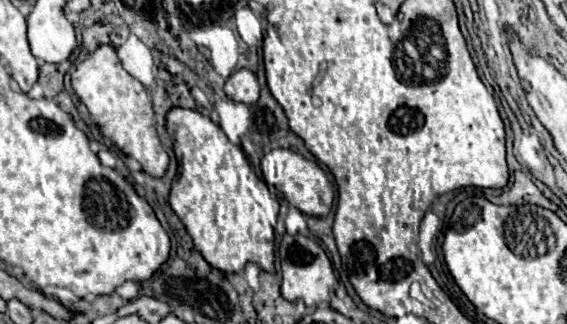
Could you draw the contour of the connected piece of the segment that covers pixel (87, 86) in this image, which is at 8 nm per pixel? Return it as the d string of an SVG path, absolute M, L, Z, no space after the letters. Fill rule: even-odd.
M100 45L94 53L90 53L72 73L72 89L88 107L92 121L100 127L102 135L108 137L124 155L134 157L152 177L162 177L166 173L170 157L162 149L156 133L152 99L146 87L122 67L114 47Z

